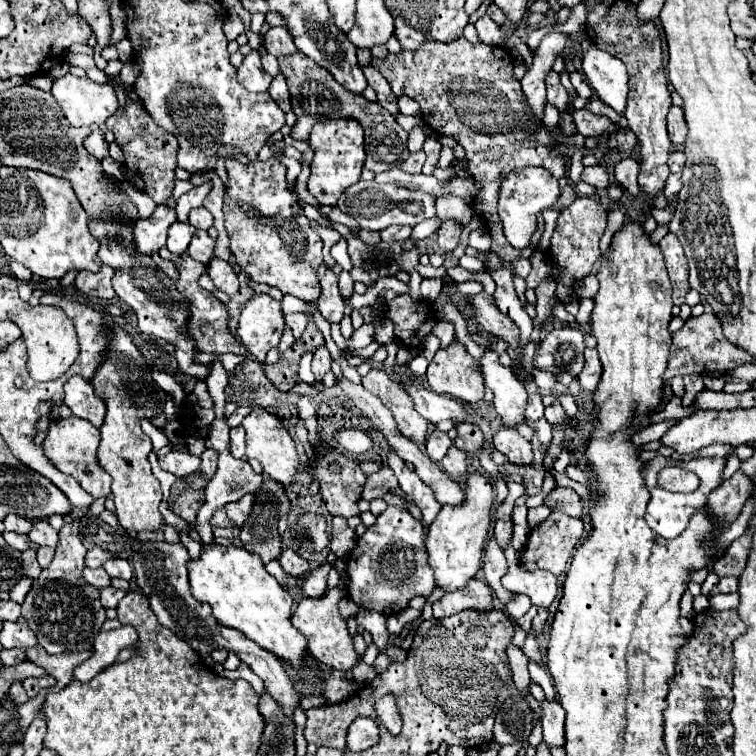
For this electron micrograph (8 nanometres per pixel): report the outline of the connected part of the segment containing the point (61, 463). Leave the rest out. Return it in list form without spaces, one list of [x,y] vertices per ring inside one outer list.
[[[69,415],[65,419],[51,421],[47,437],[43,441],[43,451],[51,459],[51,463],[59,467],[61,473],[75,477],[79,485],[97,499],[97,497],[109,497],[111,493],[111,475],[97,461],[97,445],[99,445],[99,429],[93,427],[87,419]]]

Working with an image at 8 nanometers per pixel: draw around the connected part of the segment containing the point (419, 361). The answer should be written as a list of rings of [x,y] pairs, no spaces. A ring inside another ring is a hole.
[[[421,354],[408,363],[409,369],[415,376],[425,376],[428,366],[429,361]]]

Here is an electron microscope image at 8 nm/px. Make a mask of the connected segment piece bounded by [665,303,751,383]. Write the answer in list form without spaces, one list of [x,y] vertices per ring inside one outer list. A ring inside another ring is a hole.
[[[705,303],[703,315],[689,317],[685,321],[685,325],[677,333],[673,333],[669,365],[665,369],[665,383],[669,383],[677,375],[689,375],[689,373],[697,373],[697,375],[705,375],[705,371],[727,373],[727,371],[735,369],[737,365],[743,365],[743,363],[749,363],[749,361],[751,359],[747,359],[747,355],[743,355],[743,351],[739,351],[739,347],[735,347],[735,345],[727,343],[727,339],[723,339],[719,319],[713,315],[713,311]],[[695,363],[699,367],[695,367]]]

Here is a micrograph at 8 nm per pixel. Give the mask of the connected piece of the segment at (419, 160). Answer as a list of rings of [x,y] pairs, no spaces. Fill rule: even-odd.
[[[419,151],[419,153],[411,153],[409,159],[401,165],[401,169],[407,171],[407,173],[421,173],[423,163],[425,163],[425,153],[423,153],[423,151]]]

